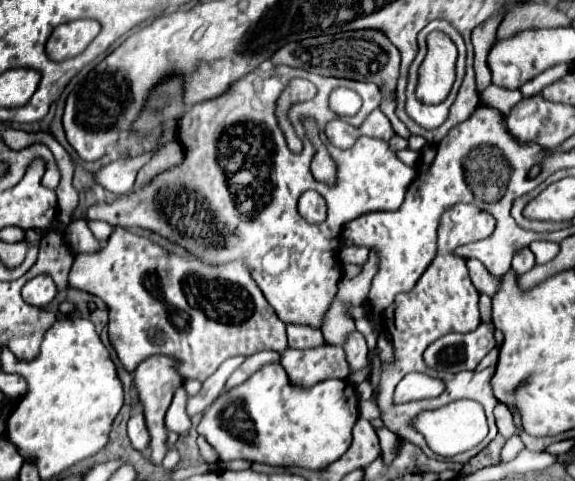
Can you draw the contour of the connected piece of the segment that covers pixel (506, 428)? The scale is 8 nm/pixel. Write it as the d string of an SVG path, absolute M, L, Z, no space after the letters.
M498 403L496 409L494 409L494 415L496 415L496 425L498 425L498 433L502 433L502 437L510 439L512 435L522 435L516 425L514 425L514 419L512 419L512 413L508 411L508 407L504 403Z

